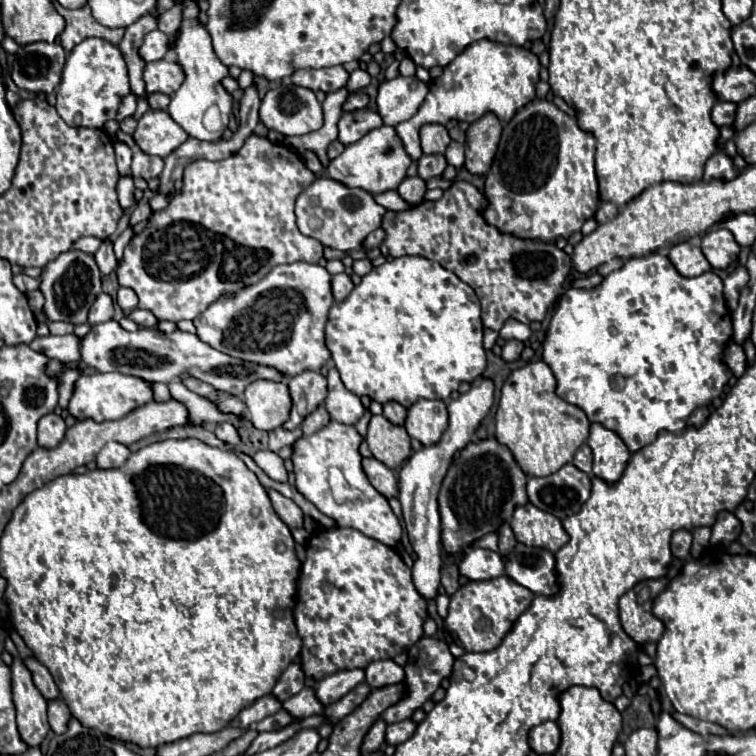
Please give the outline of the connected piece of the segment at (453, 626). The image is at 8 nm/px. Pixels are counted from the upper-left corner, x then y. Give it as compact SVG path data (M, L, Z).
M508 576L486 582L466 582L450 596L450 608L444 626L466 652L488 652L502 642L516 618L530 606L532 598L534 594L528 588L516 584Z

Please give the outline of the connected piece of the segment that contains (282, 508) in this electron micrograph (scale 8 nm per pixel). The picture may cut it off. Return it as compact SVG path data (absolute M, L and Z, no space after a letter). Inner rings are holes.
M268 490L268 496L270 496L270 500L272 500L272 506L274 506L276 514L280 516L280 520L282 520L290 530L302 528L304 514L302 514L302 510L300 510L290 498L282 496L282 494L276 492L276 490Z

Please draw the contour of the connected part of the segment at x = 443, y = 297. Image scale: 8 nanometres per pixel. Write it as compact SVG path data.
M402 256L402 258L396 258L396 260L388 260L378 268L372 268L372 272L368 272L362 278L362 282L352 290L352 294L344 302L336 302L332 306L330 316L328 316L328 324L326 324L326 346L328 346L328 350L332 354L332 360L334 360L338 372L342 376L344 386L352 394L368 396L370 400L376 400L380 404L400 402L404 408L410 408L414 402L418 402L418 398L448 400L450 394L454 390L458 390L462 382L472 384L484 374L486 352L484 352L484 346L482 346L482 334L484 334L484 326L482 326L482 320L480 320L480 302L478 302L476 292L468 284L464 284L454 272L442 268L434 260L428 260L428 258L422 258L422 256Z

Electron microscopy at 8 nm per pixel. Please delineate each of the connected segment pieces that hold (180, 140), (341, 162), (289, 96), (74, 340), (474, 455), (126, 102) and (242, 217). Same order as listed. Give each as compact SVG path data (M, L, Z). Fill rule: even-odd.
M148 110L138 120L138 128L132 138L142 152L166 158L188 140L188 134L170 118L168 112Z
M382 126L368 132L358 142L346 146L346 150L340 156L330 160L326 172L332 180L346 184L348 188L362 188L372 194L382 194L400 186L400 182L406 178L406 170L410 164L412 160L406 154L396 130L392 126Z
M284 84L270 90L260 104L260 122L284 136L300 136L322 128L322 106L314 92Z
M76 334L66 336L46 336L46 338L34 338L30 342L32 350L38 350L46 354L48 358L58 358L62 362L78 362L78 342L80 338Z
M496 438L470 442L452 462L438 496L442 516L442 546L458 562L458 556L472 544L472 540L496 532L502 522L510 520L516 506L528 502L528 476L516 464L512 452L498 444Z
M130 92L124 100L122 100L122 104L120 104L120 108L118 108L118 116L116 116L116 122L122 122L126 116L132 116L134 114L134 110L136 110L136 94L134 92Z
M254 134L248 136L246 142L244 142L244 146L236 154L232 154L230 158L226 158L226 160L220 160L220 162L210 162L210 160L190 162L184 168L182 190L172 196L172 200L170 200L170 204L168 204L168 208L164 212L154 212L154 216L144 226L144 230L140 234L136 234L130 240L130 244L126 246L124 258L122 258L120 266L118 266L118 282L120 282L120 286L132 288L138 294L138 300L140 300L138 306L150 310L158 320L180 322L184 318L186 320L194 320L198 314L202 314L202 310L206 310L220 296L236 294L238 290L246 288L250 284L256 284L258 280L262 280L278 264L290 264L290 262L308 262L308 264L314 264L314 262L318 262L324 256L322 254L322 244L318 240L314 240L314 238L308 238L308 236L300 234L300 230L296 228L296 218L294 218L294 202L296 202L298 194L314 182L314 178L316 176L304 166L304 162L300 160L300 156L294 150L288 150L282 144L274 144L268 138L258 138Z

